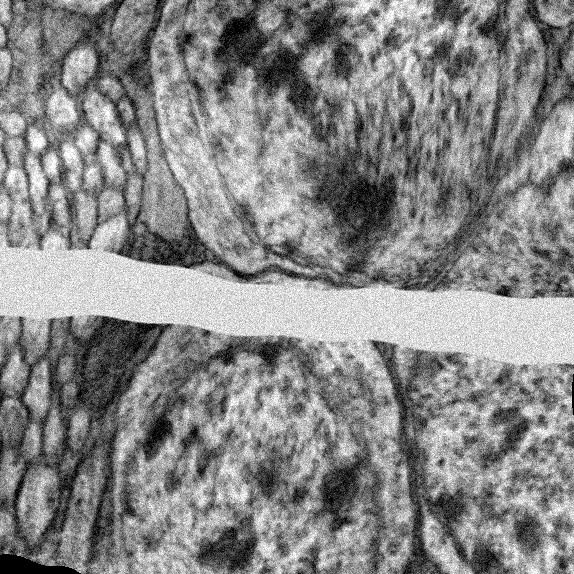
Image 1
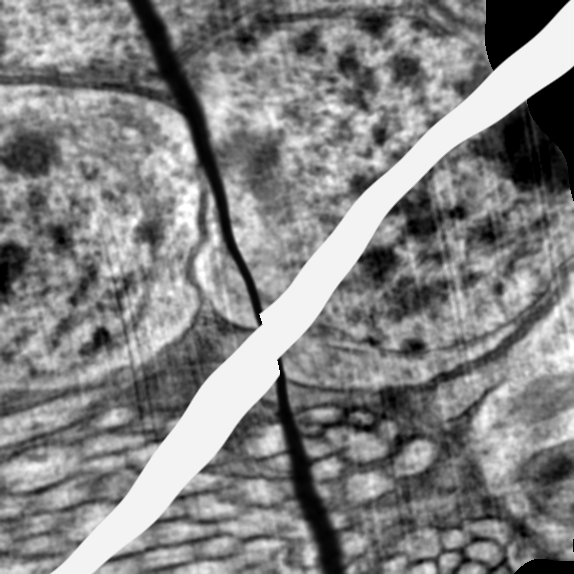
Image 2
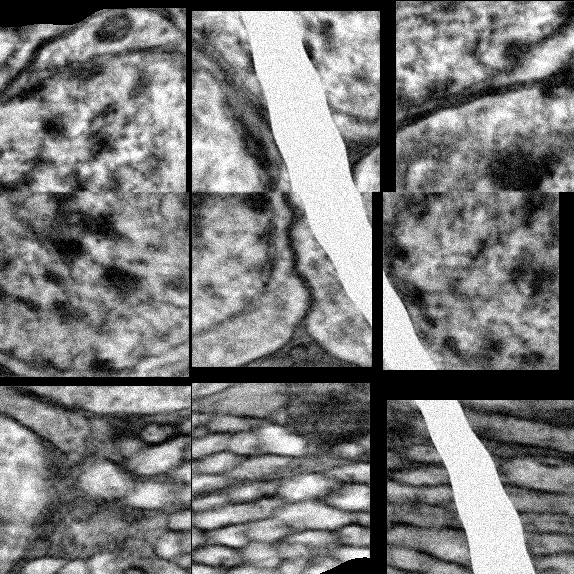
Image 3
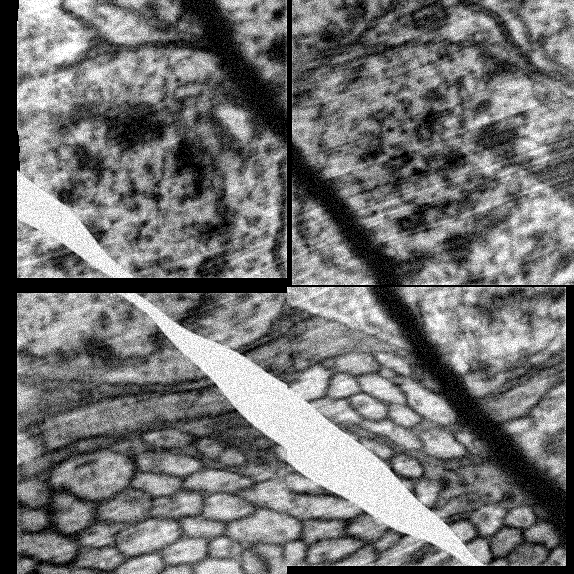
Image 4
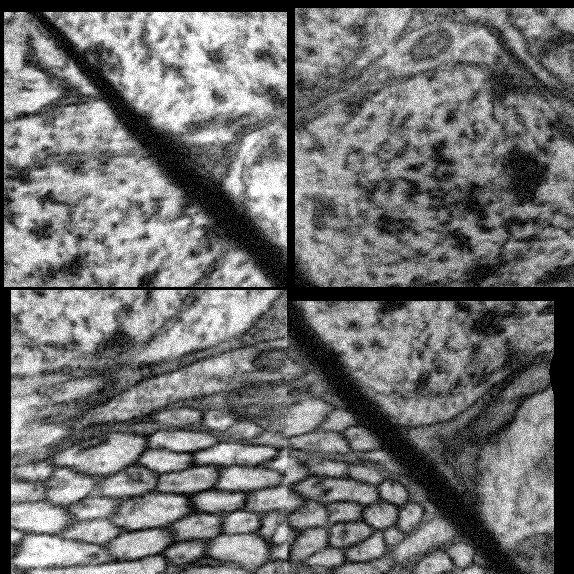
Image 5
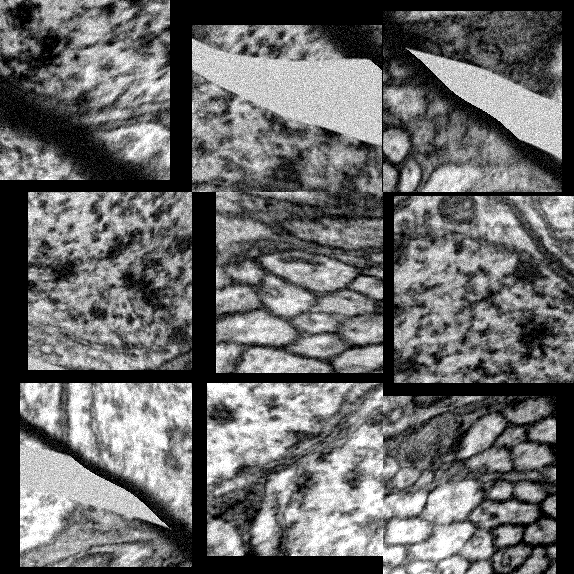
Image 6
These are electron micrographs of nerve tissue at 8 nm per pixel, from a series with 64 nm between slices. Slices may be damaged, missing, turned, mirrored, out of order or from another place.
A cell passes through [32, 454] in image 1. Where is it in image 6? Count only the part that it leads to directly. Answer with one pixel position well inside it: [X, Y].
[370, 286]

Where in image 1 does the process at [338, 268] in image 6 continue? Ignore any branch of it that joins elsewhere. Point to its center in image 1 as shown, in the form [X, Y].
[36, 501]

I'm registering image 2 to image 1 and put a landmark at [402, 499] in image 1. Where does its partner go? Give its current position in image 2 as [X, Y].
[4, 91]

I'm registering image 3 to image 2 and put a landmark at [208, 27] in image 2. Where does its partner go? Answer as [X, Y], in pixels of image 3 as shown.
[216, 56]

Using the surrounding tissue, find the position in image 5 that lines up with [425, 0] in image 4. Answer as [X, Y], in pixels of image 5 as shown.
[426, 30]

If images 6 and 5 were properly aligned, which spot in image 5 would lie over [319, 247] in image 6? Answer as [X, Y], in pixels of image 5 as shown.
[121, 424]

